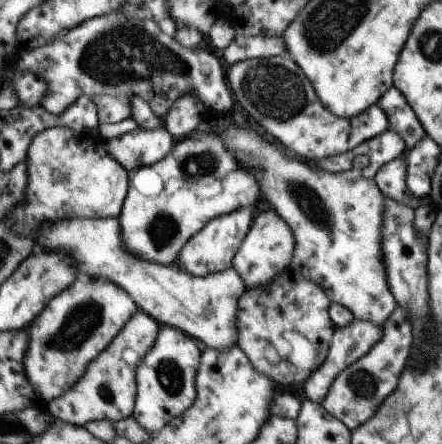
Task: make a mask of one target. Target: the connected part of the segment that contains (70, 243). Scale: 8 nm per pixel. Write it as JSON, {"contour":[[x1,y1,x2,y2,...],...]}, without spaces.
{"contour":[[66,218,48,230,42,232,40,242,48,248,66,248,78,254,78,262,82,262,82,272,94,278,108,278,109,281,127,290,137,302,140,309,148,312,159,323,185,331,196,339,203,347,216,350,230,350,238,343,238,312,242,295,248,290,245,280,232,267,219,273,212,273,205,277,190,274,178,264,161,265,150,261,140,260,134,256,125,245,119,218]]}

